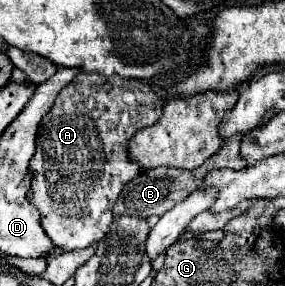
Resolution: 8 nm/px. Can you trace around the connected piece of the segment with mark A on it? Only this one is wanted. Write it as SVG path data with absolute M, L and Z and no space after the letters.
M79 72L77 78L73 78L73 80L59 92L59 96L57 96L53 108L49 110L49 114L47 114L47 116L41 120L41 124L39 124L39 132L37 132L37 150L35 150L35 156L31 158L31 166L29 166L29 168L33 170L33 180L31 180L33 194L31 194L31 198L29 198L29 202L33 202L33 204L37 206L37 210L39 210L39 214L41 214L41 226L43 226L45 234L53 240L53 244L57 244L57 246L65 248L65 252L69 252L69 250L75 250L75 248L87 248L91 242L105 238L105 234L107 234L107 230L109 230L109 226L111 226L111 222L113 222L113 216L111 216L113 202L117 200L117 196L119 196L119 192L123 190L123 186L125 186L133 176L139 174L137 164L133 164L133 162L129 160L129 156L127 156L127 142L129 142L129 138L131 138L137 130L141 130L141 128L145 128L145 126L149 126L149 124L153 124L153 122L157 122L157 118L161 116L163 104L165 104L165 94L163 94L163 90L161 90L159 86L147 84L147 82L137 80L137 78L121 78L121 76L117 76L117 74L113 74L113 76L103 76L103 74L97 74L97 72L93 72L93 74L91 74L91 72Z

